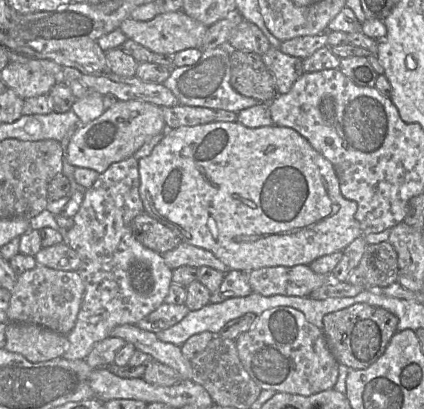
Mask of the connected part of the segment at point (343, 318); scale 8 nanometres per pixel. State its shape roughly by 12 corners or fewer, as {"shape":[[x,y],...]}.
{"shape":[[358,303],[325,315],[338,364],[370,367],[398,332],[397,316]]}

